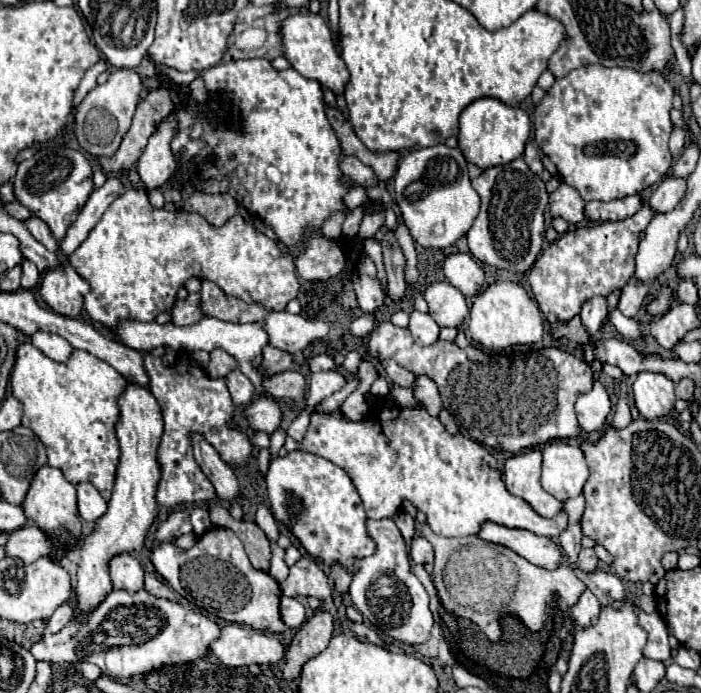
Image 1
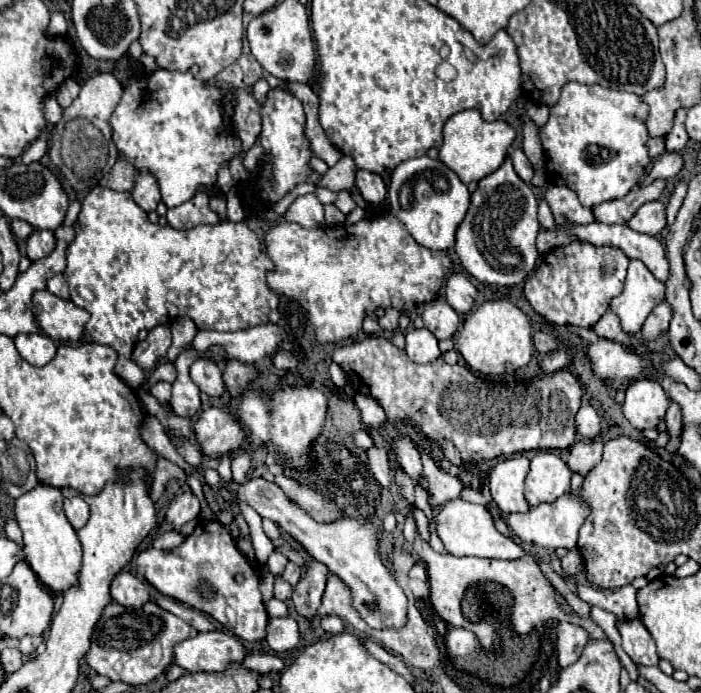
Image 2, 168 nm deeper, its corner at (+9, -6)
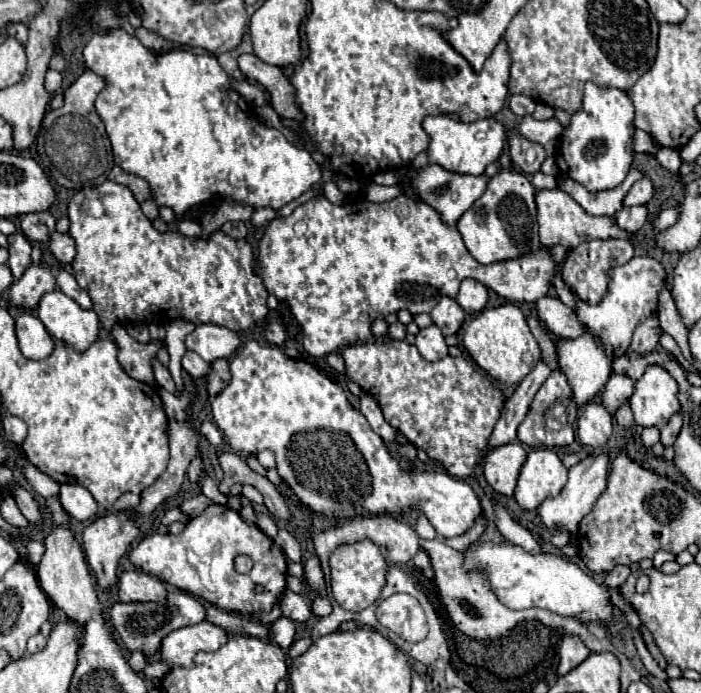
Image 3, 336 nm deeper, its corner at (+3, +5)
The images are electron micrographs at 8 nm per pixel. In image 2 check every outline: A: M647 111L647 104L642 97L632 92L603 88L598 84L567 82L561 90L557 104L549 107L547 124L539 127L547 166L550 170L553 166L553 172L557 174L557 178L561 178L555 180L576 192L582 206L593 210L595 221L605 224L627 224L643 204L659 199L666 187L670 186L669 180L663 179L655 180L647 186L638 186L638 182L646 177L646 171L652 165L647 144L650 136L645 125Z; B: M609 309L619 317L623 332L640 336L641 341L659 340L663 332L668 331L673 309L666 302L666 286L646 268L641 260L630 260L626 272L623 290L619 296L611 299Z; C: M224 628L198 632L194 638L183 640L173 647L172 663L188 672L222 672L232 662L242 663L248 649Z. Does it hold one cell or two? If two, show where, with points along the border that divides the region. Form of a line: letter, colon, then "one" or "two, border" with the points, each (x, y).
A: two, border (637, 185), (625, 195), (603, 201), (591, 208)
B: two, border (665, 301), (661, 301), (646, 316), (640, 327), (639, 335)
C: one

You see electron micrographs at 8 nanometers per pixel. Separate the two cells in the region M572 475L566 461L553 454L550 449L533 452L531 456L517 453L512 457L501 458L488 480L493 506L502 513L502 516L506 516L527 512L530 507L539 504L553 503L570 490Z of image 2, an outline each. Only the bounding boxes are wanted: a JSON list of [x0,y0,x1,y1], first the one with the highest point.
[[524,449,573,507],[488,453,530,516]]

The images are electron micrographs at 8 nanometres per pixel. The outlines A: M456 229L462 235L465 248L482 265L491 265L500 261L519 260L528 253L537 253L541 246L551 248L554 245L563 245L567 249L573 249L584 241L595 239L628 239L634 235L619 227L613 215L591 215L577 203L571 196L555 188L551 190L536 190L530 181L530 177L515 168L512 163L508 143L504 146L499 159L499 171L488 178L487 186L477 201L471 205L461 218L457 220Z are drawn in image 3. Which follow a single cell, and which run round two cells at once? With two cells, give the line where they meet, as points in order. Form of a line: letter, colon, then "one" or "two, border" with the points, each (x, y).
A: two, border (536, 190), (534, 200), (536, 205), (537, 234), (541, 245)

